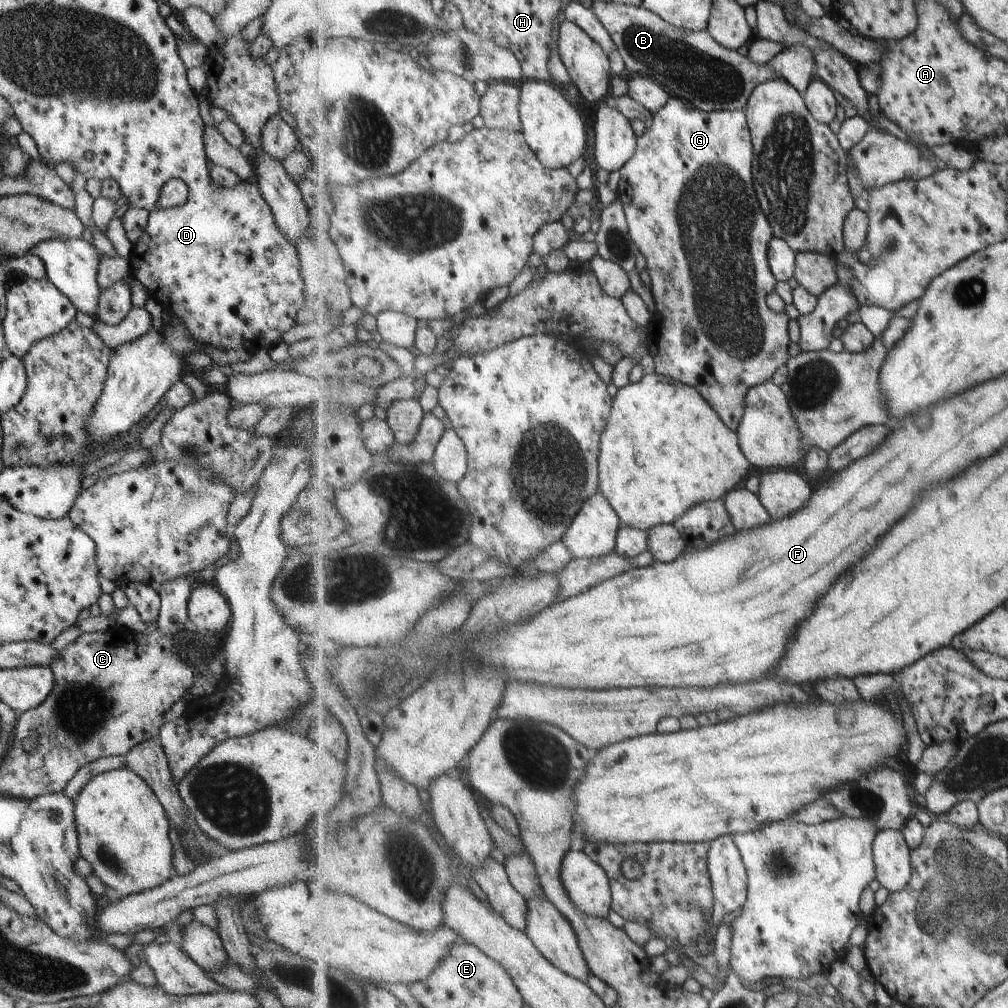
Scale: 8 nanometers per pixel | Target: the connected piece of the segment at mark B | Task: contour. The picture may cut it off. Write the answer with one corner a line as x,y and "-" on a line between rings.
613,1
593,2
593,11
614,38
616,48
629,72
645,74
664,86
672,96
687,100
705,112
719,109
744,109
753,91
764,82
779,76
763,60
755,61
749,56
739,54
713,38
709,29
692,31
667,22
656,12
645,7
622,5

